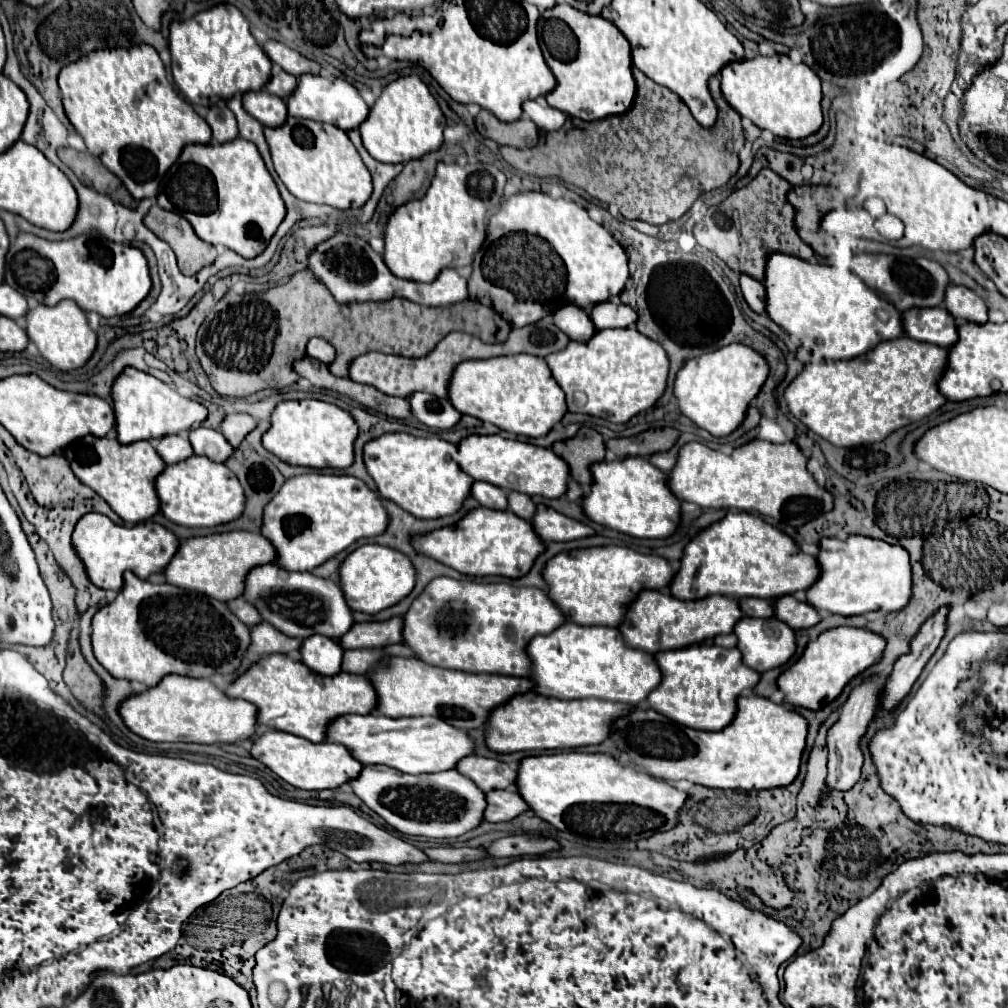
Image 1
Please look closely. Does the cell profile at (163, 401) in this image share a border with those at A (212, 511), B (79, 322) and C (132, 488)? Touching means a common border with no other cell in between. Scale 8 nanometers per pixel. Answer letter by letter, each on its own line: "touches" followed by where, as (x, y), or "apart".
A: apart
B: apart
C: touches (133, 442)

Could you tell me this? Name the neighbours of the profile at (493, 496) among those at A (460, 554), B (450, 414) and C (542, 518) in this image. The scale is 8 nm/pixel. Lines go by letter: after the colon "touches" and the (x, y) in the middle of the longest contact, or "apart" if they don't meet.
A: touches (493, 508)
B: apart
C: apart

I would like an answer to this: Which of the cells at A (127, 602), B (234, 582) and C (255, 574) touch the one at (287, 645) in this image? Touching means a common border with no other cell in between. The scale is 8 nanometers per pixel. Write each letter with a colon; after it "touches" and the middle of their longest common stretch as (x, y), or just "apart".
A: touches (249, 640)
B: apart
C: touches (280, 631)

